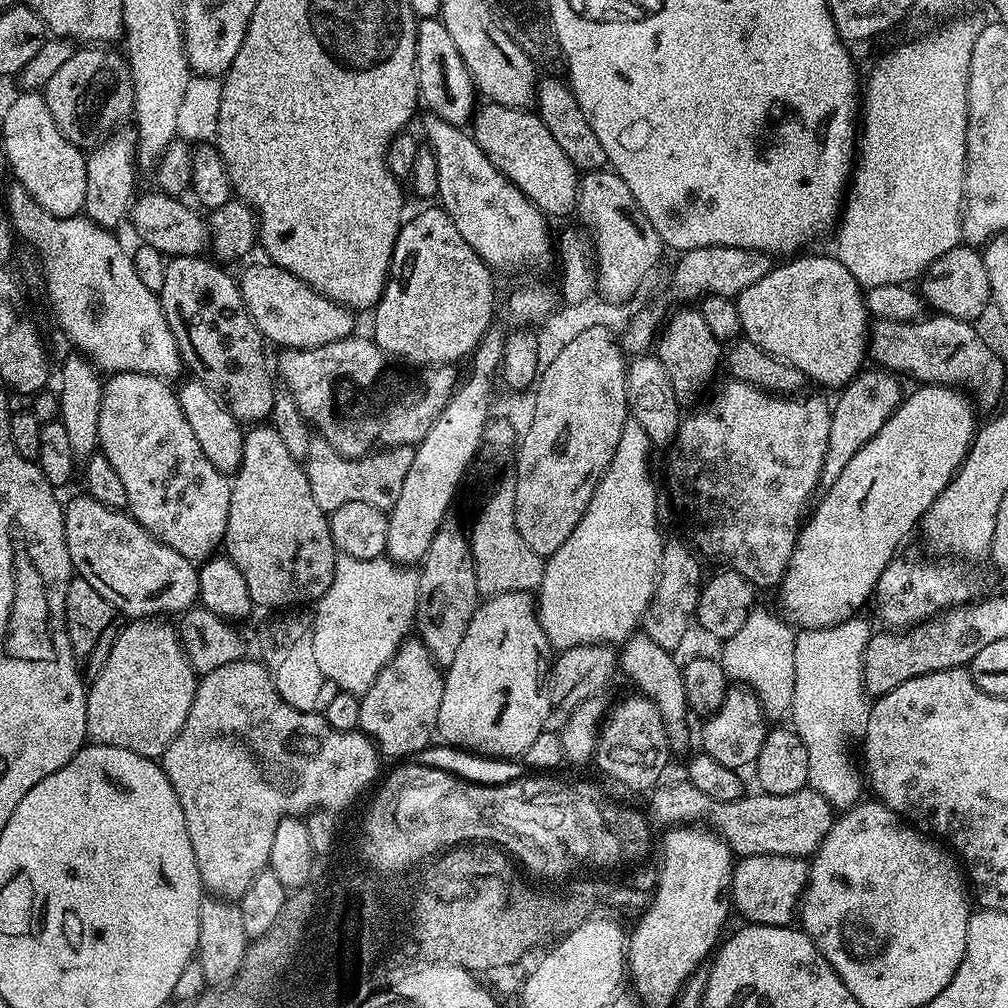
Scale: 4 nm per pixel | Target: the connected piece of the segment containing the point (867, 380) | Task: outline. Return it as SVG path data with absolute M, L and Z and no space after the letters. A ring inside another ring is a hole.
M867 370L857 372L852 380L839 389L840 397L837 398L836 404L834 400L831 405L830 438L824 465L820 471L819 487L821 489L827 490L830 486L834 486L846 462L850 462L850 458L854 458L854 454L858 454L858 450L862 450L862 446L870 442L870 438L874 438L878 430L882 430L884 423L892 417L893 412L902 403L900 384L896 381L899 379L887 370L872 371L876 372L867 372Z

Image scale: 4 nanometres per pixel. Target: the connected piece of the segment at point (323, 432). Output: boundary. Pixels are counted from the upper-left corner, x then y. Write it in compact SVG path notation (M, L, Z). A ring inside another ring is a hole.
M353 334L338 342L326 342L326 346L279 353L280 376L288 383L287 391L298 402L304 419L332 448L353 458L393 444L419 444L434 418L448 405L458 383L455 367L449 363L424 366L417 376L376 384L378 349L375 339L365 336Z

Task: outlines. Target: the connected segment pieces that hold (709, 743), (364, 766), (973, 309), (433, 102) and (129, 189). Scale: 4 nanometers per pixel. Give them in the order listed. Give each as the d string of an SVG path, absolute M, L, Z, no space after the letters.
M747 686L729 687L728 693L722 698L722 704L716 712L707 717L704 729L700 732L703 751L710 758L722 762L722 766L730 766L737 770L755 765L758 750L762 750L762 742L770 731L770 720L765 715L761 700Z
M241 658L226 666L218 666L218 670L210 670L199 677L196 685L196 697L190 706L190 714L186 714L186 722L182 726L182 730L178 730L178 734L172 739L162 757L162 767L166 778L170 778L170 786L174 786L174 794L178 794L178 798L182 802L182 814L186 814L186 830L190 834L190 846L194 846L194 858L198 862L200 882L209 893L220 898L243 896L252 879L268 868L270 846L274 842L274 830L278 830L278 822L282 818L287 816L303 817L313 808L341 810L340 808L346 807L347 804L354 803L356 795L363 788L371 786L372 779L375 778L376 771L380 768L381 760L376 745L363 732L359 730L343 732L330 726L321 713L303 712L290 706L290 702L286 702L278 694L272 676L263 663L259 659L248 659Z
M957 246L952 248L942 258L938 258L928 269L924 271L923 276L918 280L918 291L927 307L935 310L941 316L953 316L959 320L976 322L976 319L987 309L990 304L990 278L986 278L986 266L984 257L975 247Z
M424 18L417 23L416 36L417 86L423 107L428 107L427 111L431 115L446 121L447 124L467 125L478 107L478 93L472 75L466 70L466 66L462 62L462 54L458 54L458 46L454 46L454 38L450 38L450 30L446 30L446 26L438 18Z
M117 130L87 153L86 159L86 198L83 215L94 221L100 228L119 229L119 224L129 219L130 209L137 195L136 172L136 133L135 131Z

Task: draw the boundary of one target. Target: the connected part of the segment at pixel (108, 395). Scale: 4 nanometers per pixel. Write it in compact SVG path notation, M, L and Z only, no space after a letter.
M117 372L109 375L103 381L104 393L98 414L98 448L102 455L110 458L110 466L114 466L125 486L127 511L130 515L150 535L178 550L178 554L187 560L203 562L223 545L226 518L230 514L232 486L229 477L219 472L210 463L210 458L202 454L202 446L198 446L194 430L190 430L190 422L186 422L186 414L182 414L176 392L168 384L171 383L167 379L147 376L141 372Z

